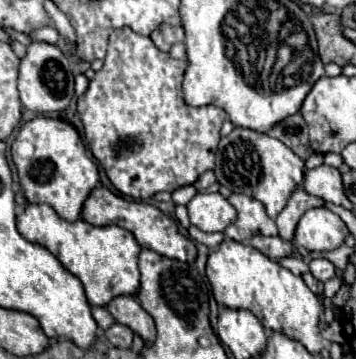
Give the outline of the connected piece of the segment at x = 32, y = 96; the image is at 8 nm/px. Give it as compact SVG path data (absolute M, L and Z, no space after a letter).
M32 43L28 47L26 57L20 61L20 77L18 77L18 91L22 105L34 113L54 113L64 111L74 99L74 75L72 63L60 51L60 47L50 43Z

